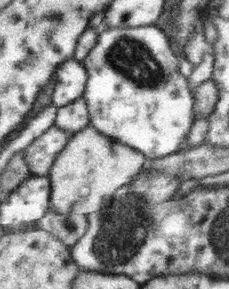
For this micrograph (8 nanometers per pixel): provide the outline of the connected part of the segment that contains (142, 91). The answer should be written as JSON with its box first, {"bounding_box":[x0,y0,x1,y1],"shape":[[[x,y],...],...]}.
{"bounding_box":[83,26,197,160],"shape":[[[156,26],[109,27],[99,30],[97,43],[84,58],[83,64],[89,74],[83,97],[88,100],[92,127],[96,127],[104,136],[110,136],[116,142],[140,150],[148,160],[171,157],[180,150],[197,117],[196,100],[188,79],[180,72],[178,56],[174,54],[166,32]]]}

